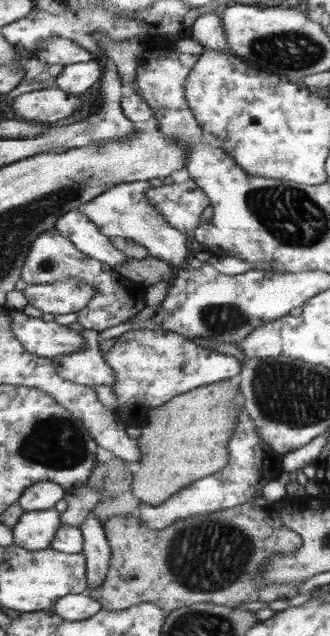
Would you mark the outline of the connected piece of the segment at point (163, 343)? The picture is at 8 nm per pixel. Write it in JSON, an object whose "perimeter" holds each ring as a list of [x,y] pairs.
{"perimeter":[[[166,329],[126,331],[105,353],[105,358],[117,376],[112,385],[120,402],[116,413],[127,425],[134,424],[140,428],[147,423],[151,408],[162,407],[174,397],[189,391],[240,376],[245,367],[238,357],[202,348],[194,340]]]}

